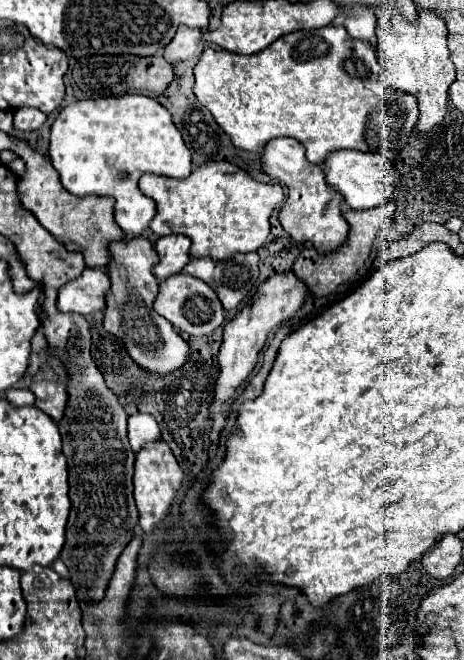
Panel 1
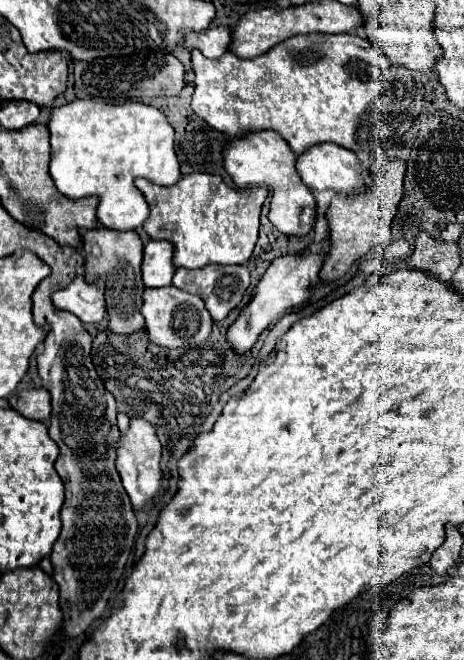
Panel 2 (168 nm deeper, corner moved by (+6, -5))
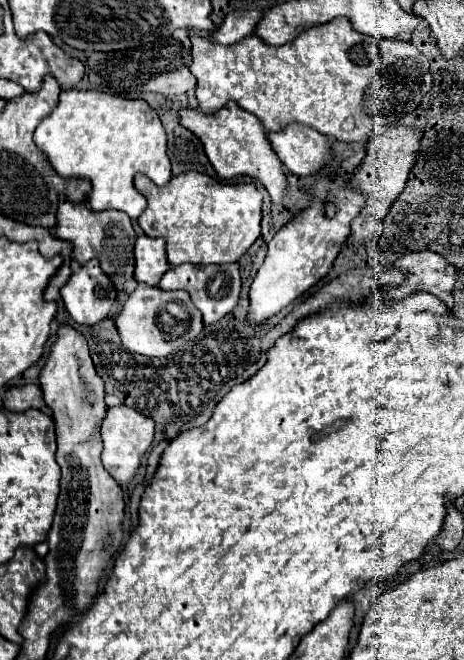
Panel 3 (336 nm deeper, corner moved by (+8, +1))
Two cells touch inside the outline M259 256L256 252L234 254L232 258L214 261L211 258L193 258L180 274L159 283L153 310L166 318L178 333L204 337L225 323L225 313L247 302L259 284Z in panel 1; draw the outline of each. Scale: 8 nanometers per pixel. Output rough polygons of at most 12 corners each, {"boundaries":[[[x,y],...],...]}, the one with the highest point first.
{"boundaries":[[[257,251],[214,261],[193,258],[182,272],[213,288],[228,312],[261,280]],[[182,271],[159,283],[153,310],[178,333],[226,321],[213,288]]]}

